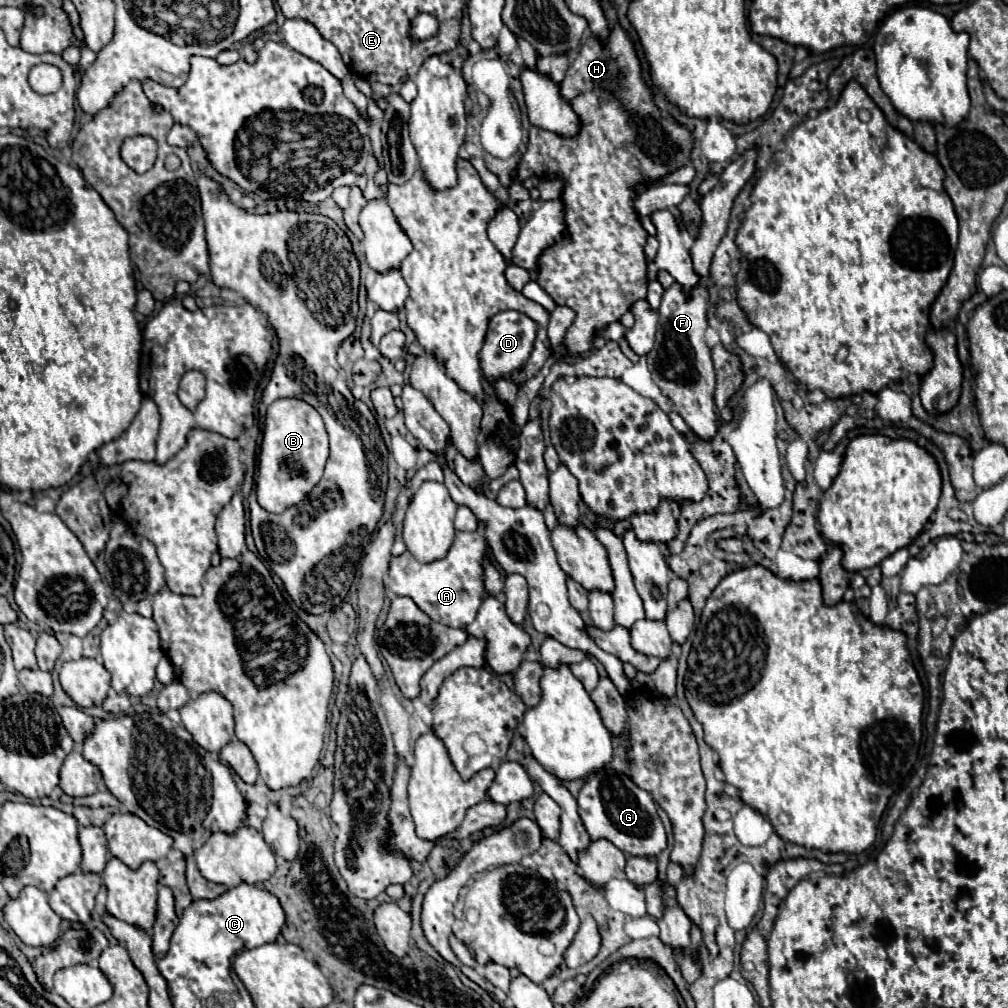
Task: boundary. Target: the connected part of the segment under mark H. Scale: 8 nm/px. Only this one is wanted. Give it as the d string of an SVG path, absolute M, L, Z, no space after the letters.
M612 5L606 9L606 19L610 21L608 43L602 47L600 41L590 35L582 43L580 53L570 63L570 69L562 81L564 97L580 115L580 133L574 139L568 139L552 131L532 127L528 149L518 165L518 179L528 179L534 175L540 179L566 179L562 201L570 237L548 247L542 253L538 267L538 285L554 299L554 303L568 305L576 311L576 319L568 329L564 341L566 347L574 353L592 351L590 341L594 333L604 325L618 321L630 309L632 301L646 297L648 277L644 241L648 233L640 225L634 211L636 193L632 191L632 187L640 181L660 179L680 165L688 165L688 153L692 153L692 137L688 137L688 129L684 129L676 119L654 105L652 91L646 87L640 75L640 59L626 31L618 25L616 9Z

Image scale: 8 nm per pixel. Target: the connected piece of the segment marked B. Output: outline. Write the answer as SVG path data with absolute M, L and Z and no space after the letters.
M300 399L274 401L266 411L264 435L258 455L258 503L270 513L282 513L284 509L298 505L320 481L326 459L328 435L320 413L316 413L312 405Z

